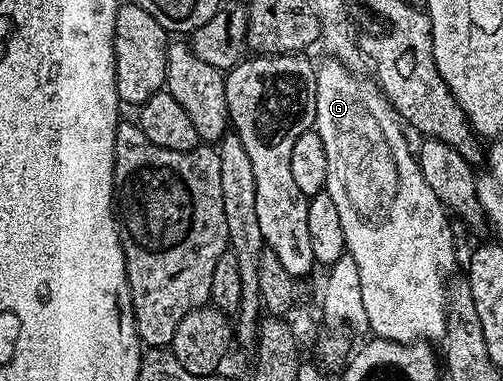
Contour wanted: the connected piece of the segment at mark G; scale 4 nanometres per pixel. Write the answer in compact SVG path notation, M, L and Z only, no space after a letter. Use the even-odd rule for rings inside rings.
M326 59L326 62L321 66L320 64L316 69L316 115L314 116L314 128L313 132L320 135L320 139L324 142L324 151L328 155L328 175L326 176L326 188L325 192L328 195L332 195L332 203L336 203L337 211L340 215L340 227L344 227L344 243L346 244L346 251L348 256L352 259L356 259L356 267L360 271L360 292L364 294L364 311L368 311L368 323L370 324L369 332L373 334L375 338L384 341L398 341L401 345L408 345L411 343L421 342L423 339L430 339L426 337L436 337L436 339L442 339L446 334L446 295L448 292L448 278L455 272L454 269L454 229L450 226L451 218L448 216L448 210L445 205L440 203L440 199L436 199L436 191L432 191L432 187L428 187L428 183L424 183L424 175L420 171L418 166L418 158L415 150L410 149L410 145L406 142L407 130L404 128L404 122L399 117L398 112L390 106L390 101L383 96L381 89L378 88L377 84L373 80L367 79L365 81L362 77L357 77L356 74L350 70L351 66L347 62L340 61L337 59Z

